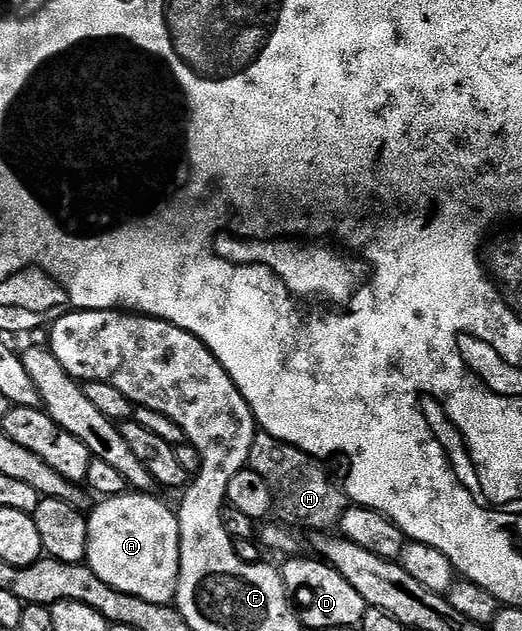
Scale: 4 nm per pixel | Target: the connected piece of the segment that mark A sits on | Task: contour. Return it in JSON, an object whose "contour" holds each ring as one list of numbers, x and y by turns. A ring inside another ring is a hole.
{"contour":[[128,491,119,497,100,500,87,517,87,559,85,564,101,579,122,593,149,603,171,605,179,586,179,518,176,510,147,491]]}

